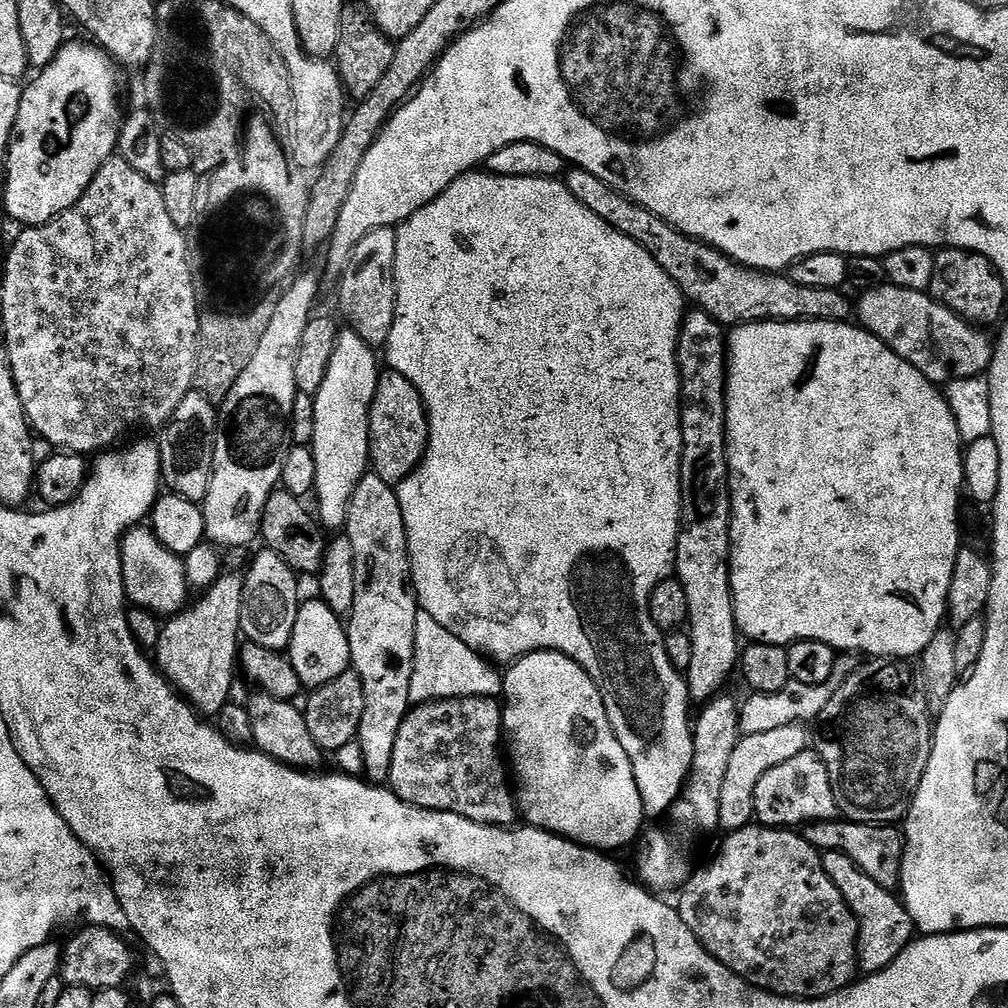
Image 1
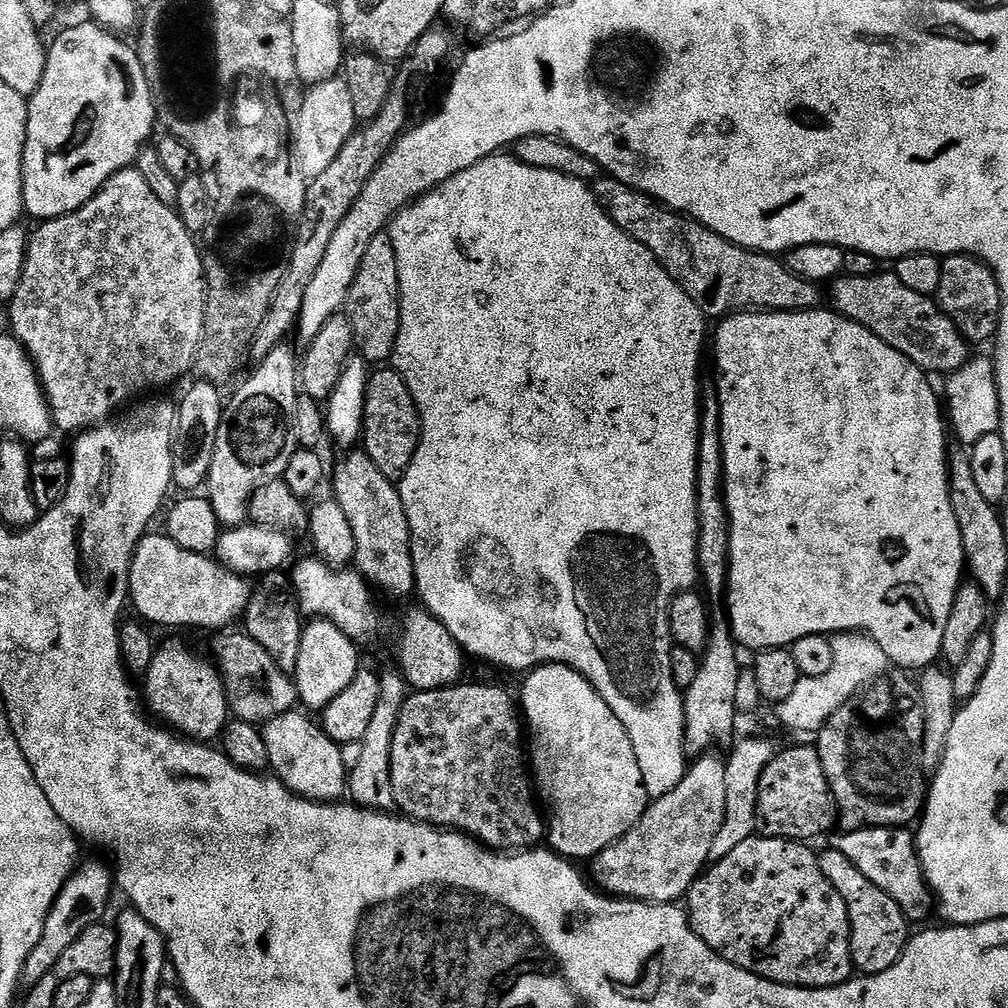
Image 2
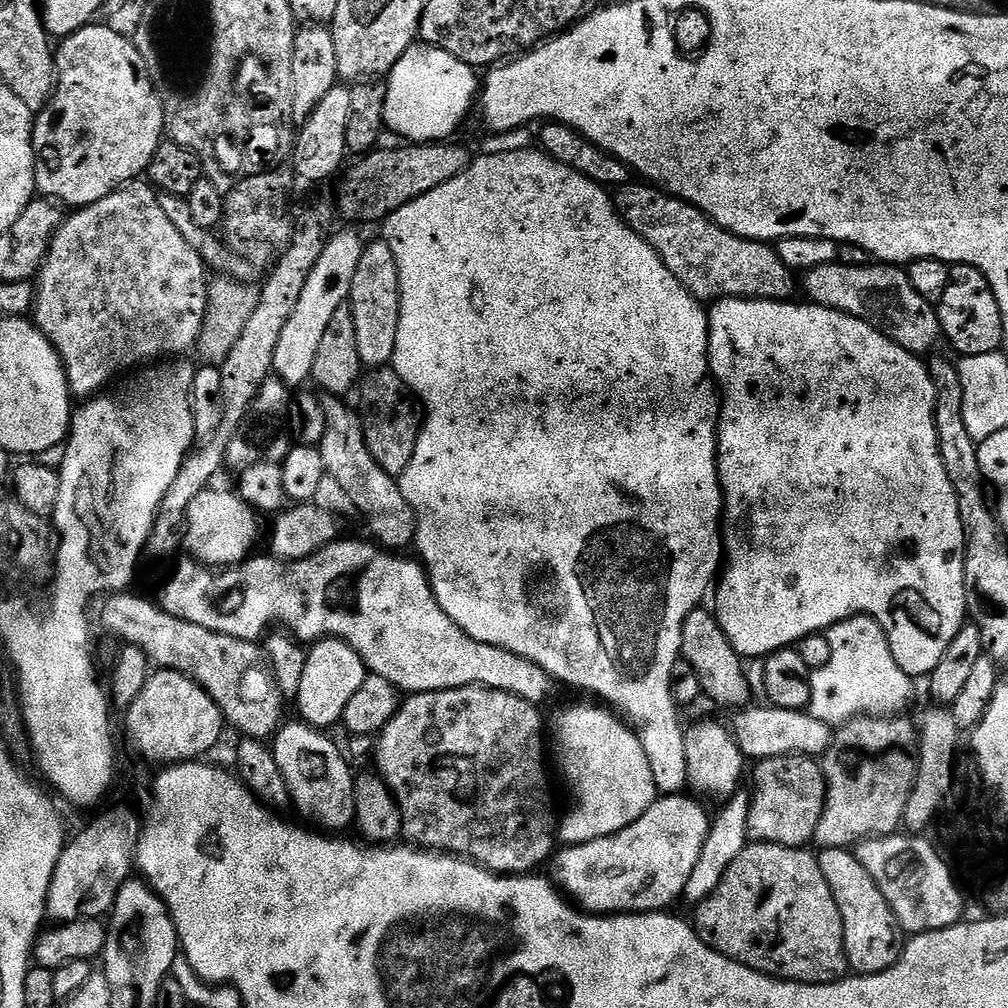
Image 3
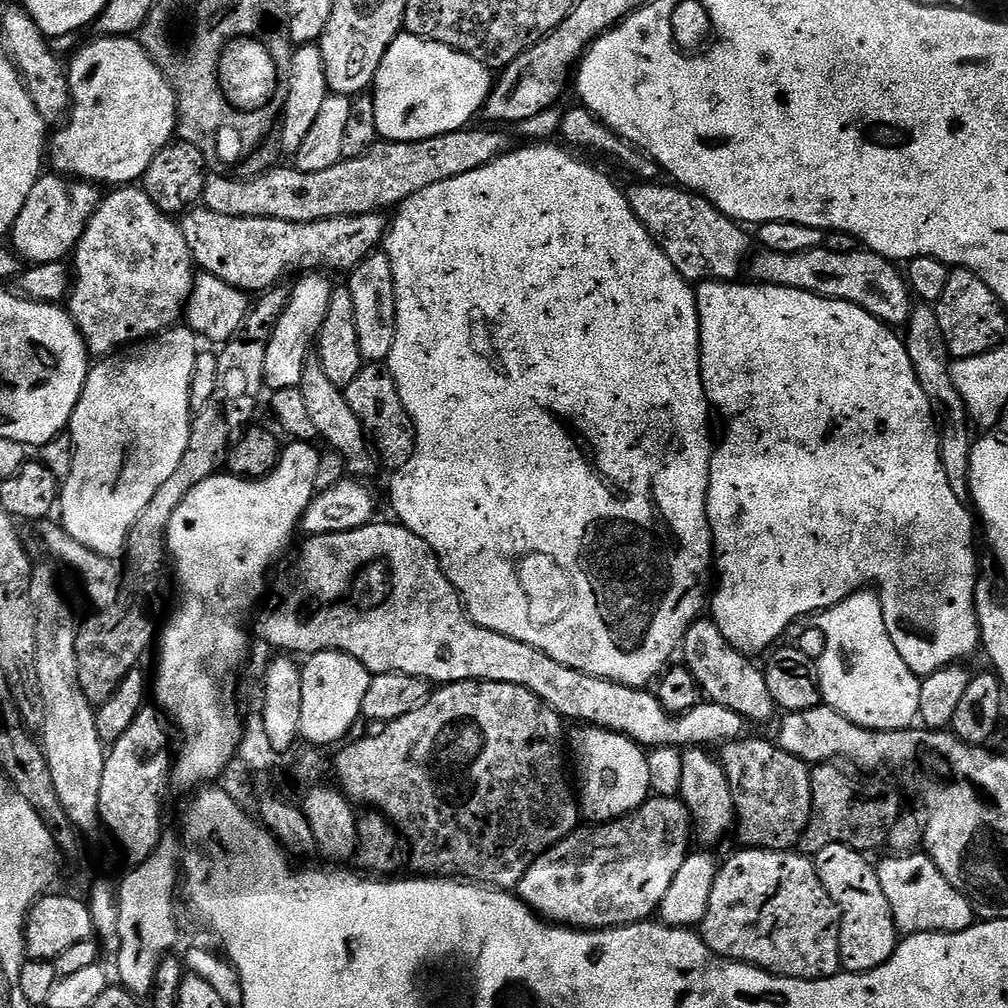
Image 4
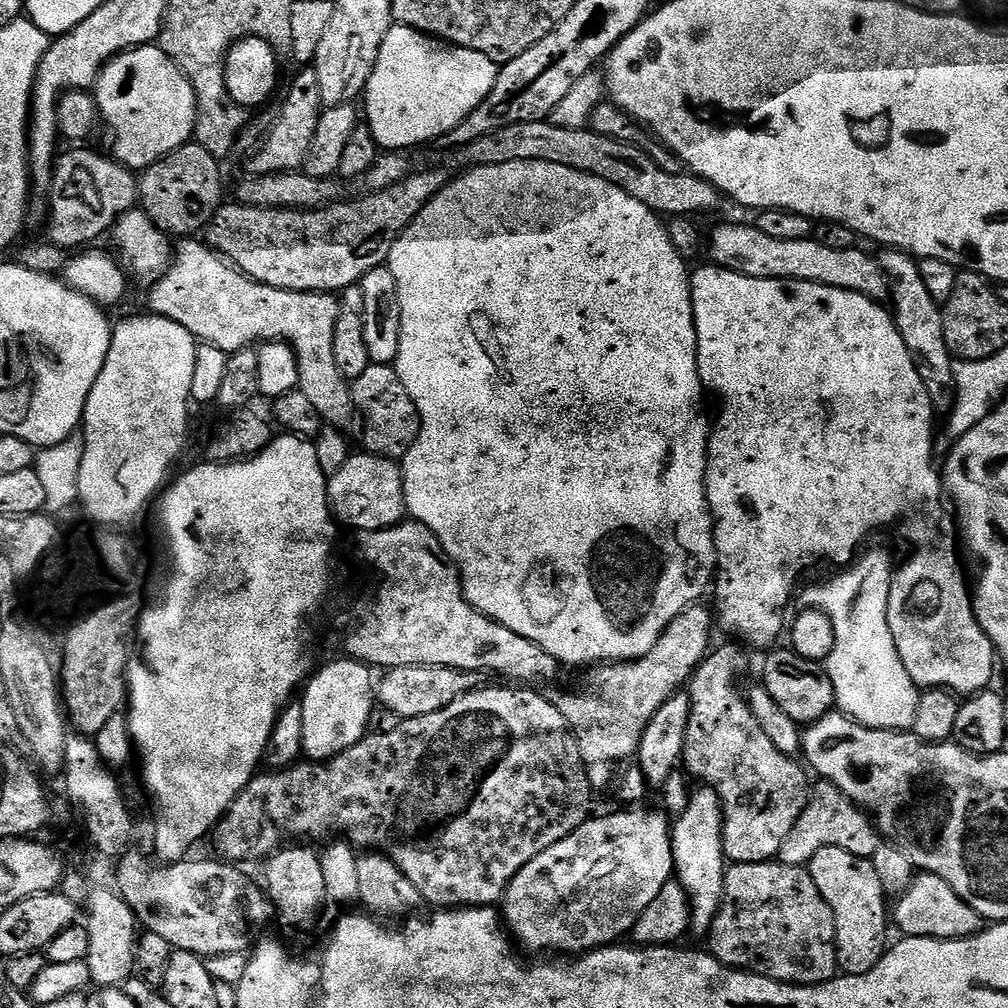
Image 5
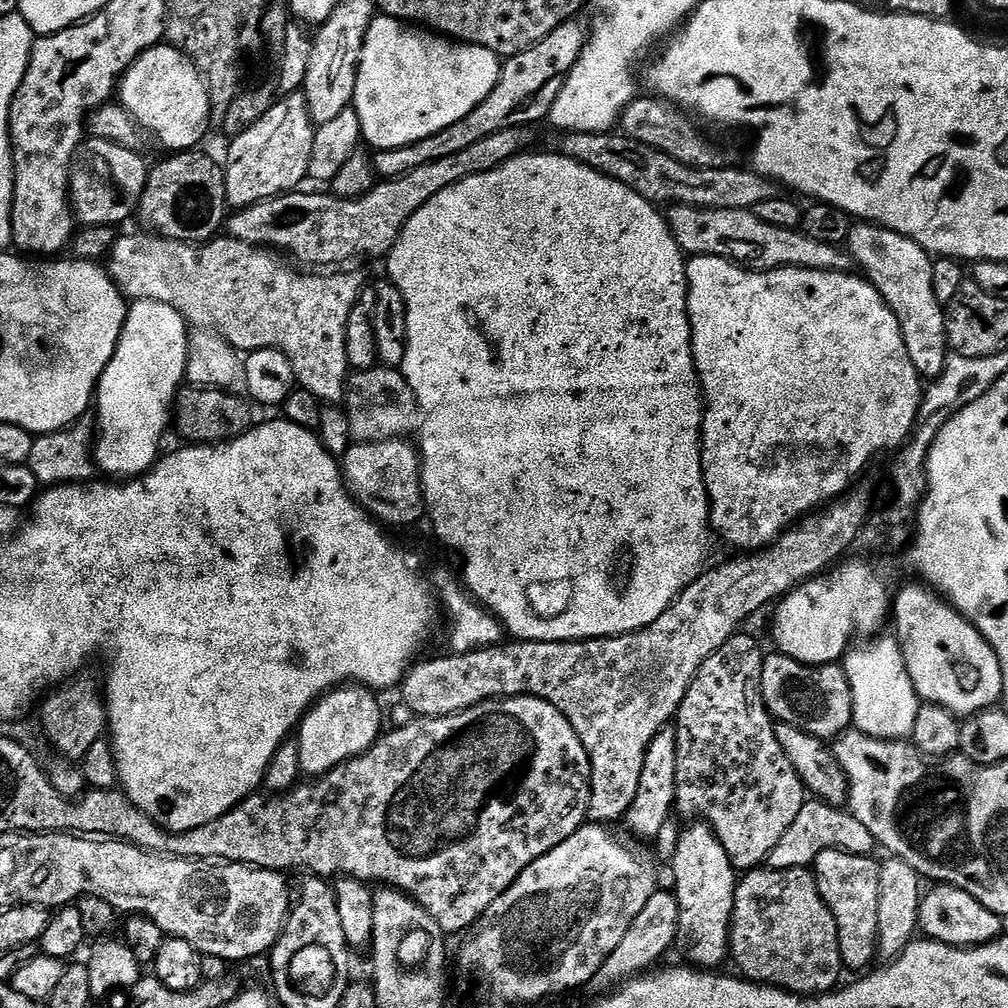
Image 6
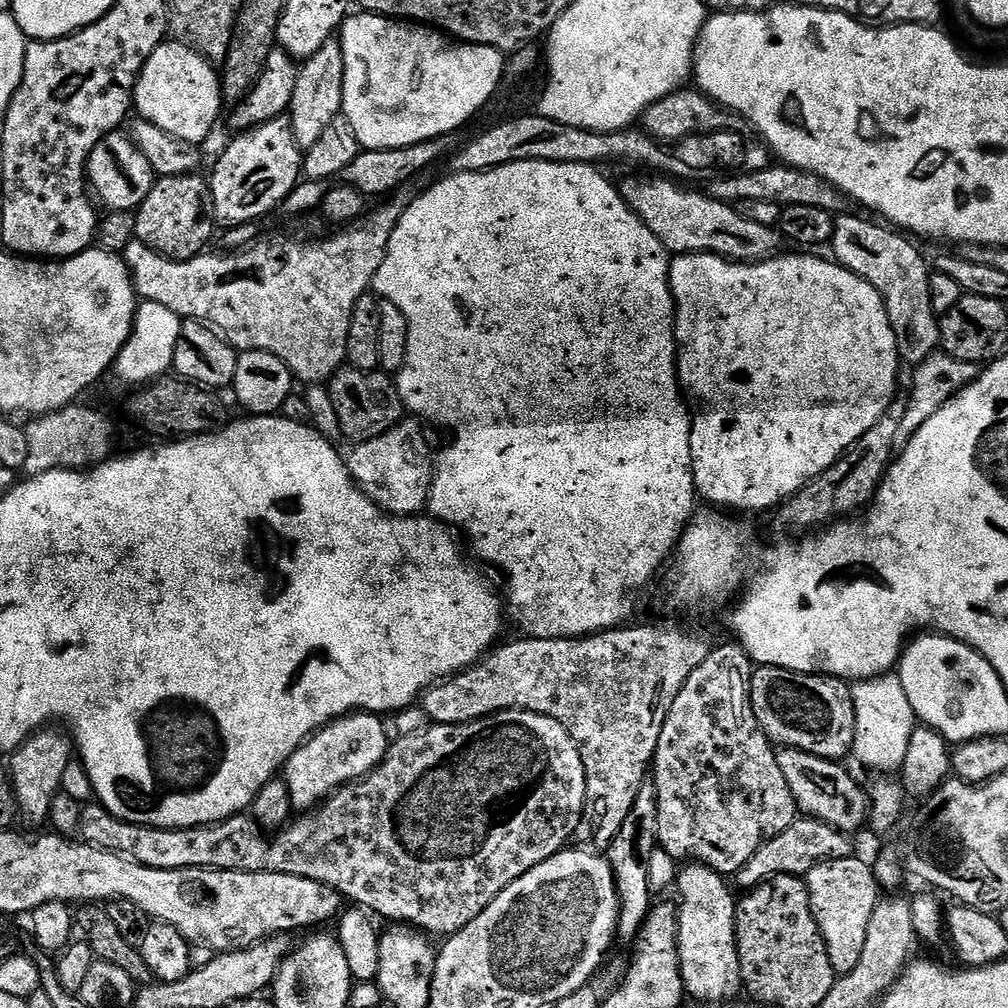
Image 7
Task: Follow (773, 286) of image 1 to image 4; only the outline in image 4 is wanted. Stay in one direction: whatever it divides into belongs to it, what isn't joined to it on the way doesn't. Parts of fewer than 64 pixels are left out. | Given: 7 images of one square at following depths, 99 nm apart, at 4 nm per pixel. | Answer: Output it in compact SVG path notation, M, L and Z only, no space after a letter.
M636 184L632 189L627 189L630 210L634 210L638 222L646 226L662 254L674 262L674 270L678 270L684 280L739 281L740 271L743 268L745 271L754 248L753 237L749 233L748 237L741 225L719 212L706 197L679 186L671 187L667 188L664 184Z

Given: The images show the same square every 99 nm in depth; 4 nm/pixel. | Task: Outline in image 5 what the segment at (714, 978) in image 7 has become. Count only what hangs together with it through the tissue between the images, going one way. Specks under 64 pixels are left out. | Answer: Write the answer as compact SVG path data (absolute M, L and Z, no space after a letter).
M696 786L691 789L688 805L681 816L675 817L672 824L672 853L674 854L674 876L686 890L688 900L692 903L693 933L707 934L712 929L712 923L720 913L720 903L724 897L724 873L726 871L726 857L724 855L724 826L726 817L720 795L707 786Z

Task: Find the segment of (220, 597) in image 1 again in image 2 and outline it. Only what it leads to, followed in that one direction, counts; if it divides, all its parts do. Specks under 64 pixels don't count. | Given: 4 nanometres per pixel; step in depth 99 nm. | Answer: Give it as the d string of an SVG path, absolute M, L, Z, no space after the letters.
M168 640L165 644L163 641L157 647L150 666L144 671L142 683L142 700L147 711L159 723L185 738L212 742L228 725L230 709L220 669L184 640Z

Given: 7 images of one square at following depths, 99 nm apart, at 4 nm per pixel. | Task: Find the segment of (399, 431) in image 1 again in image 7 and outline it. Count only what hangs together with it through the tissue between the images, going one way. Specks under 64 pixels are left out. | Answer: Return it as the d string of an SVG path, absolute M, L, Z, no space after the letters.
M349 367L331 381L330 391L343 435L348 435L352 442L380 436L405 419L406 409L400 391L396 389L393 377L383 371L361 372Z

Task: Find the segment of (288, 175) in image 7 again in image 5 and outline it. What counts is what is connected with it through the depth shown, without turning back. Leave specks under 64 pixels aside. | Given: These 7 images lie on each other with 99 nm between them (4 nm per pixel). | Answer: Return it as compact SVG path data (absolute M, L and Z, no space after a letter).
M312 66L305 67L297 74L288 97L285 98L284 104L282 103L280 117L274 130L270 130L270 138L266 138L263 146L247 161L247 164L249 163L247 171L257 176L265 176L271 172L297 171L310 150L310 138L314 138L314 130L318 130L318 118L323 108L316 69Z

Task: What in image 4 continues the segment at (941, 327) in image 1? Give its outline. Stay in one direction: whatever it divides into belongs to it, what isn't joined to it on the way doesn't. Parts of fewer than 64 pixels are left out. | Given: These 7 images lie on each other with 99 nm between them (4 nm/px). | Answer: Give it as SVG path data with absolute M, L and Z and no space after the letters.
M827 246L802 254L774 254L757 251L750 262L750 272L761 284L777 284L783 288L806 290L810 294L825 296L831 300L850 302L862 306L874 318L889 326L907 325L912 317L914 297L903 271L893 261L876 252L857 250L850 254L834 254Z

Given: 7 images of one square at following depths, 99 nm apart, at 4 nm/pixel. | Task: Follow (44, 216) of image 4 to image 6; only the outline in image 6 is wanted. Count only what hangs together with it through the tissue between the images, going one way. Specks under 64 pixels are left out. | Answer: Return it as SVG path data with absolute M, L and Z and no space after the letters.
M95 138L85 139L76 153L75 161L70 169L70 207L75 219L81 225L113 225L120 226L123 220L128 220L137 215L140 199L146 190L149 165L144 165L144 160L139 156L136 148L123 148L114 142L106 142Z

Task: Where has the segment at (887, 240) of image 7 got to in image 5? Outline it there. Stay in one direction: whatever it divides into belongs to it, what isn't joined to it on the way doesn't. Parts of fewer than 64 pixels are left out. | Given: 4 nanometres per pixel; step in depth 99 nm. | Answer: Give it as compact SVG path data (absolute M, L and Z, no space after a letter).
M888 248L881 252L884 253L879 253L878 259L888 279L890 304L894 309L898 334L902 334L902 342L906 342L906 350L910 350L913 360L916 361L918 378L922 378L926 390L931 394L933 405L951 405L954 399L953 393L950 391L953 387L954 358L948 352L942 330L944 313L941 305L936 304L934 298L930 298L926 285L922 282L917 257L910 256L907 252L900 252L897 248Z

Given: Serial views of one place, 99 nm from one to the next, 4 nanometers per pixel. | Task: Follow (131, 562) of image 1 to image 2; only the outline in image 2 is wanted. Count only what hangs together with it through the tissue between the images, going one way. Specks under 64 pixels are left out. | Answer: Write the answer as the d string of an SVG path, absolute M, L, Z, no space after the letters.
M167 534L152 535L144 535L132 555L128 595L131 607L136 607L135 615L149 625L161 624L164 628L231 629L231 624L248 611L253 581L229 572L211 555L178 546Z

